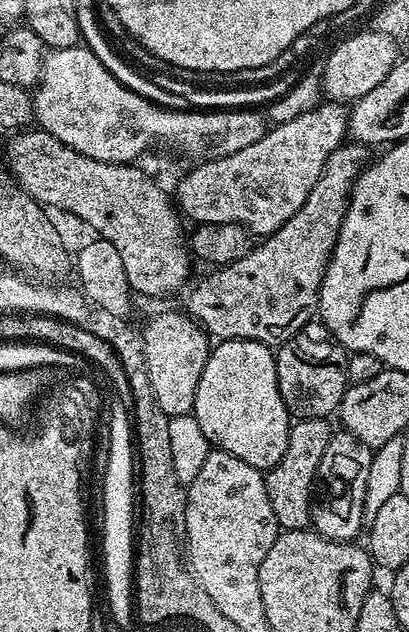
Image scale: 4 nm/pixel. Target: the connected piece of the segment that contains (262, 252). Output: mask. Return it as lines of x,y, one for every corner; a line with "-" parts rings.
346,141
335,152
331,152
319,180
315,180
315,188
311,188
307,200
303,200
303,208
299,208
299,212
295,212
295,216
291,216
291,220
287,220
287,224
283,224
274,234
262,237
258,241
261,243
257,247
254,245
242,259
229,265
218,265
209,270
211,272
206,278
199,279
197,283
194,281
184,291
184,313
196,321
213,340
242,338
277,348
288,338
295,336
295,332
299,332
299,328
303,328
311,320
309,309
312,311
316,307
323,276
333,258
339,228
343,224
345,209
349,206
350,189
370,162
370,147
363,146
360,142

